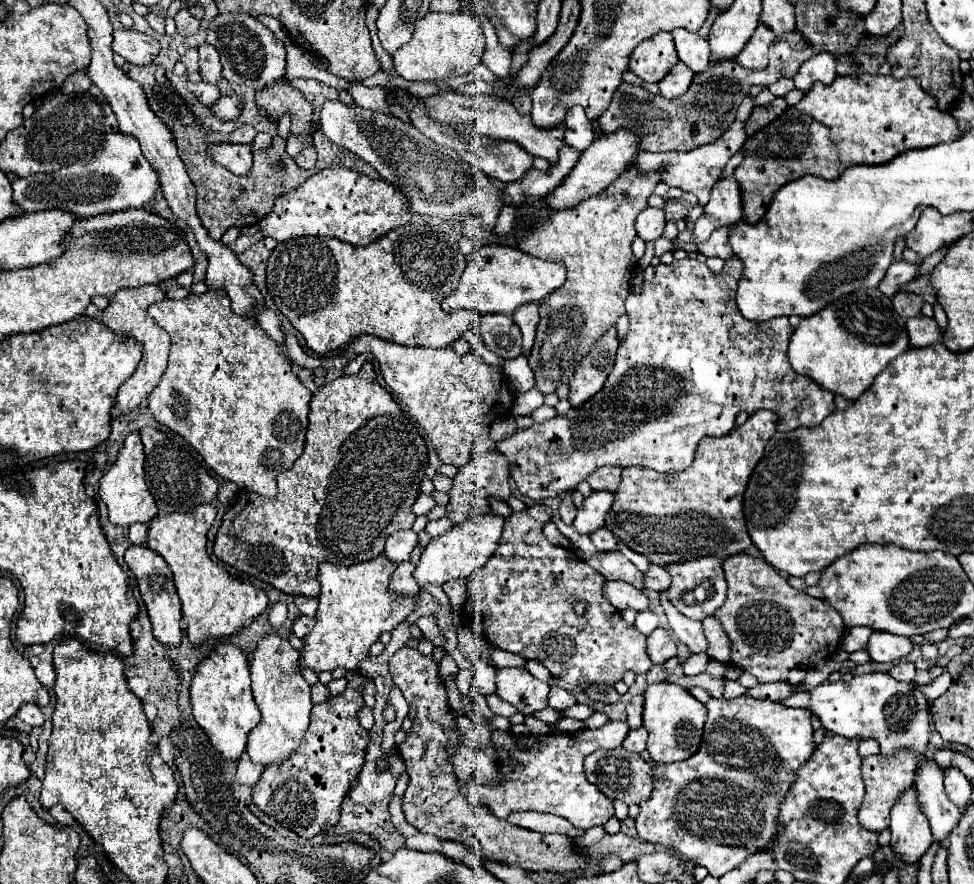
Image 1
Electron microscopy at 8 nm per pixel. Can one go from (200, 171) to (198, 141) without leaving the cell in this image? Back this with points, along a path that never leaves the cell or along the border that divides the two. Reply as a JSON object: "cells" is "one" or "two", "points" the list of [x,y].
{"cells":"one","points":[[191,156]]}

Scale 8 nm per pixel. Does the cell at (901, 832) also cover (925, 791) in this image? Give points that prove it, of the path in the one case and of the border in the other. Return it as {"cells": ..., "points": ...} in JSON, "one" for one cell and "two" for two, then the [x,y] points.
{"cells":"two","points":[[913,786],[916,791],[917,809],[920,809],[920,812],[924,814],[924,816],[928,819],[929,829],[931,829],[931,833],[935,841]]}

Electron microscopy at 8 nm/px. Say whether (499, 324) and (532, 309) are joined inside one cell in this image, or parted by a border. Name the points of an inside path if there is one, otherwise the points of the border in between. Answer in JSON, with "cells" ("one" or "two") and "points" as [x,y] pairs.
{"cells":"two","points":[[511,315],[512,320],[514,320],[514,322],[518,325],[518,328],[520,328],[520,330],[522,331],[523,344],[521,349],[521,355]]}

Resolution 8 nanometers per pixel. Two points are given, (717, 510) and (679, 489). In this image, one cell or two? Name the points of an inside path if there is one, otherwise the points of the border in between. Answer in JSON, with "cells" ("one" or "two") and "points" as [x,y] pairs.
{"cells":"one","points":[[684,505]]}

